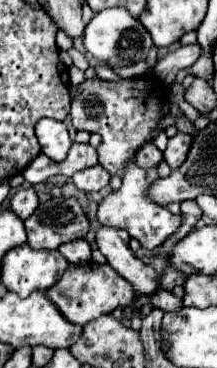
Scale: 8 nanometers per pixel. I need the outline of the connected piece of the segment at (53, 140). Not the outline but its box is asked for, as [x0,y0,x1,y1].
[35,118,71,162]

